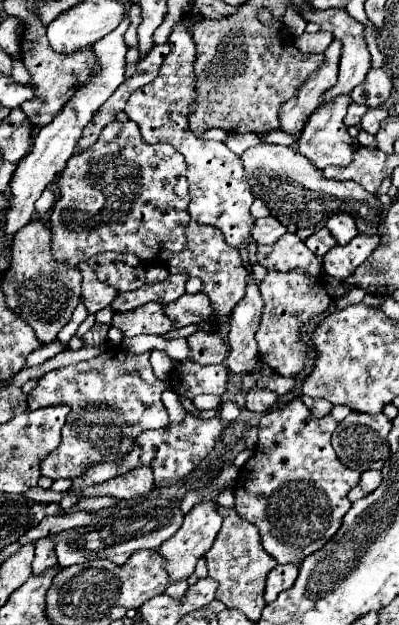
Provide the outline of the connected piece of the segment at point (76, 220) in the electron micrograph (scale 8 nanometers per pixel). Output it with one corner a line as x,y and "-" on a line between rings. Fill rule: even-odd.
112,122
108,124
98,142
80,154
74,154
62,174
56,178
60,198
56,200
48,228
52,234
50,254
56,262
78,266
100,252
134,254
142,264
164,266
170,256
180,254
186,248
186,226
190,222
188,214
188,180
186,164
180,152
174,152
170,144
146,144
134,122

